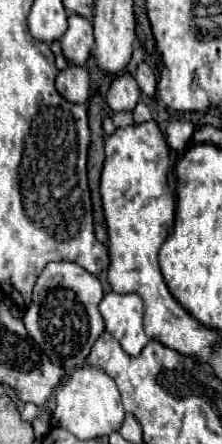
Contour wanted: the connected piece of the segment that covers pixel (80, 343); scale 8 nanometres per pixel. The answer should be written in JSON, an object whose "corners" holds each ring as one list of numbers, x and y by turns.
{"corners":[[52,261,38,275,32,291,32,303,22,321,52,363,64,367,66,371,74,371,76,367,84,365,96,339,104,333,104,319,98,311,102,297,104,291,96,275,88,273,78,263]]}

